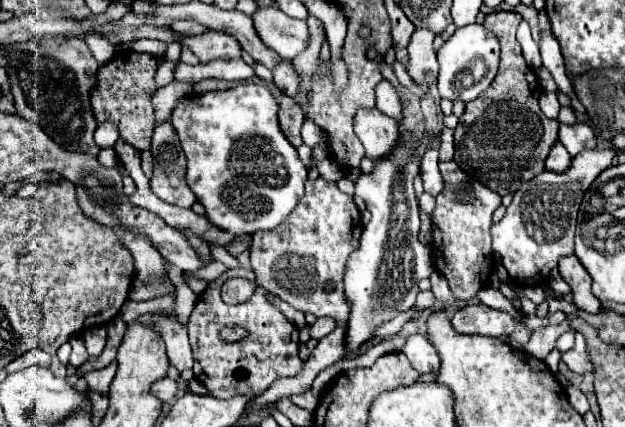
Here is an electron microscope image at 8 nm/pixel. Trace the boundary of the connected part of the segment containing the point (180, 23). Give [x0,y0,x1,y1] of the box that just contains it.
[172,19,208,33]

